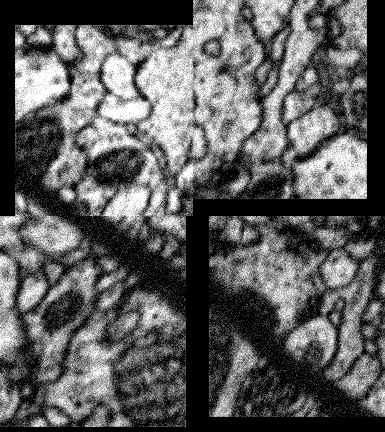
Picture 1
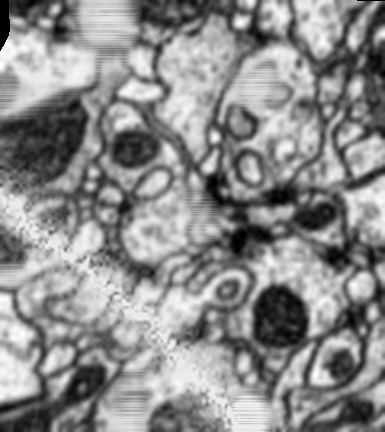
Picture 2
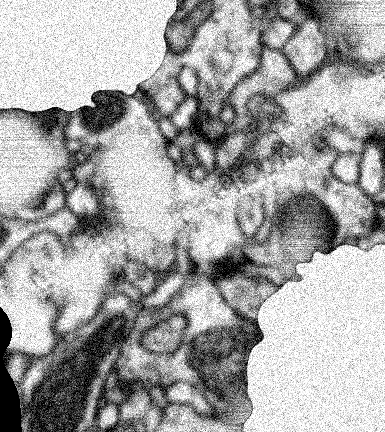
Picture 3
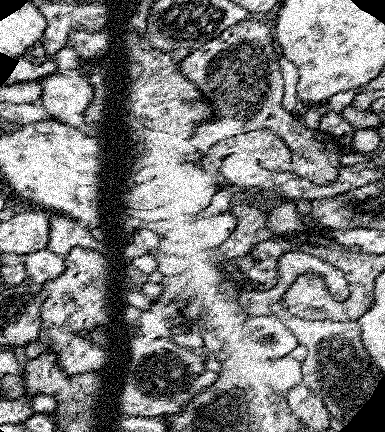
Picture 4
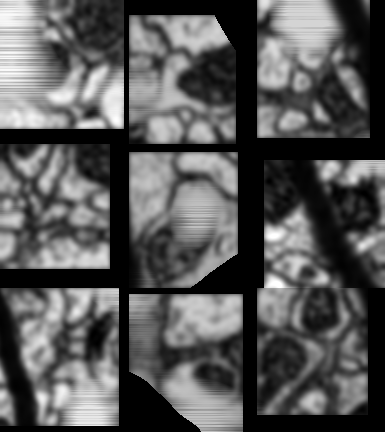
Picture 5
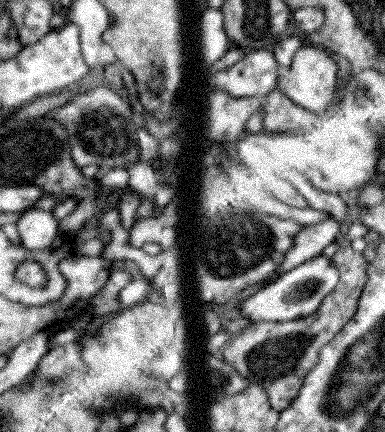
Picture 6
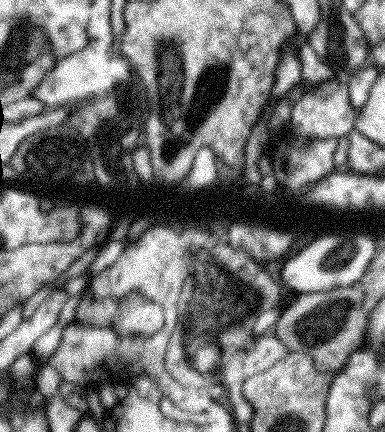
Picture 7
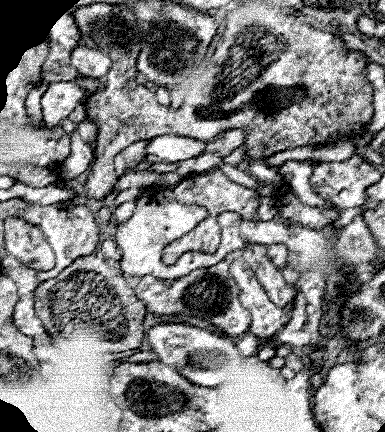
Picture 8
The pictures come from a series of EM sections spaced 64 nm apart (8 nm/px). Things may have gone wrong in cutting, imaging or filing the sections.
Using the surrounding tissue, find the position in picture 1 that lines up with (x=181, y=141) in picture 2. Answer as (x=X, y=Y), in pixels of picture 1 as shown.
(x=159, y=155)

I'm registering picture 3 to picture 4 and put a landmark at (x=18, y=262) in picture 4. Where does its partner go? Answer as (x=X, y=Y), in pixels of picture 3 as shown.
(x=291, y=19)

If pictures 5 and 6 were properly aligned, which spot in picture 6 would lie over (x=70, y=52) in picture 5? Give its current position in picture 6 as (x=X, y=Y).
(x=79, y=133)

